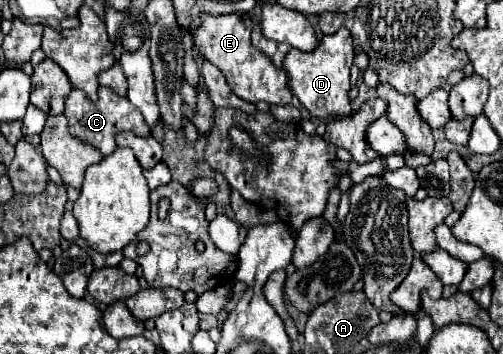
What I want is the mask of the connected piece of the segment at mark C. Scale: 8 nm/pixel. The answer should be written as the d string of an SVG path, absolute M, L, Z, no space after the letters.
M100 87L98 91L98 101L90 101L84 91L74 89L72 95L68 97L66 103L66 113L68 117L68 125L70 125L70 133L76 135L78 139L82 139L84 143L90 143L94 147L98 147L102 151L102 155L110 155L116 149L114 137L122 131L132 131L138 137L148 137L150 135L150 127L144 121L144 117L140 115L140 111L136 111L136 107L132 107L132 103L128 103L126 97L116 95L114 91L110 91L108 87Z

